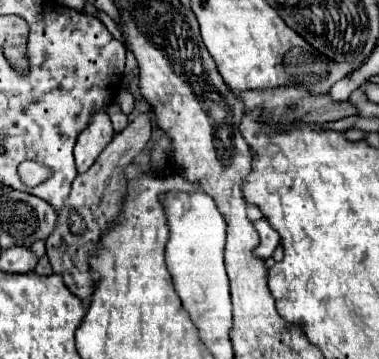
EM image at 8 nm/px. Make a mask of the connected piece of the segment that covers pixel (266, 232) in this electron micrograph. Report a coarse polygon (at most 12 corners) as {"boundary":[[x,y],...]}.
{"boundary":[[259,220],[259,248],[253,254],[259,260],[273,256],[277,248],[277,232],[267,220]]}

